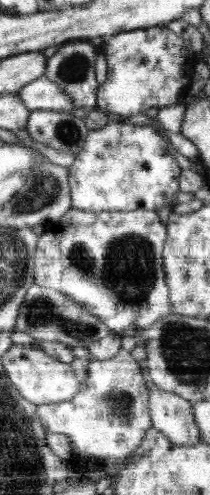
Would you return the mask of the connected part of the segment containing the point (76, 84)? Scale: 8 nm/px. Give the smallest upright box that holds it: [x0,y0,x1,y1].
[45,40,100,107]

